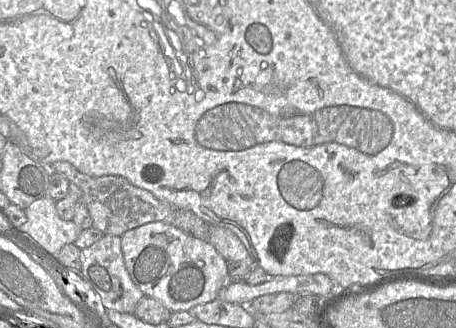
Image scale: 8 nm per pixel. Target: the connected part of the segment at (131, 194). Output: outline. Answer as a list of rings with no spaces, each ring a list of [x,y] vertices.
[[[57,161],[48,167],[50,174],[64,174],[70,183],[77,185],[84,193],[84,203],[90,213],[94,228],[104,235],[122,236],[126,231],[150,222],[164,222],[173,225],[175,208],[159,200],[148,190],[131,184],[118,175],[91,176],[80,172],[67,161]]]

